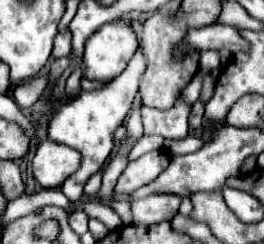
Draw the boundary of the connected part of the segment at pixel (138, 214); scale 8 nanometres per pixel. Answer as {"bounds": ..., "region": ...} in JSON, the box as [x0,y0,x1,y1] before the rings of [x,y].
{"bounds":[131,194,181,224],"region":[[[155,194],[131,204],[133,210],[133,224],[159,224],[169,222],[179,212],[181,198]]]}

